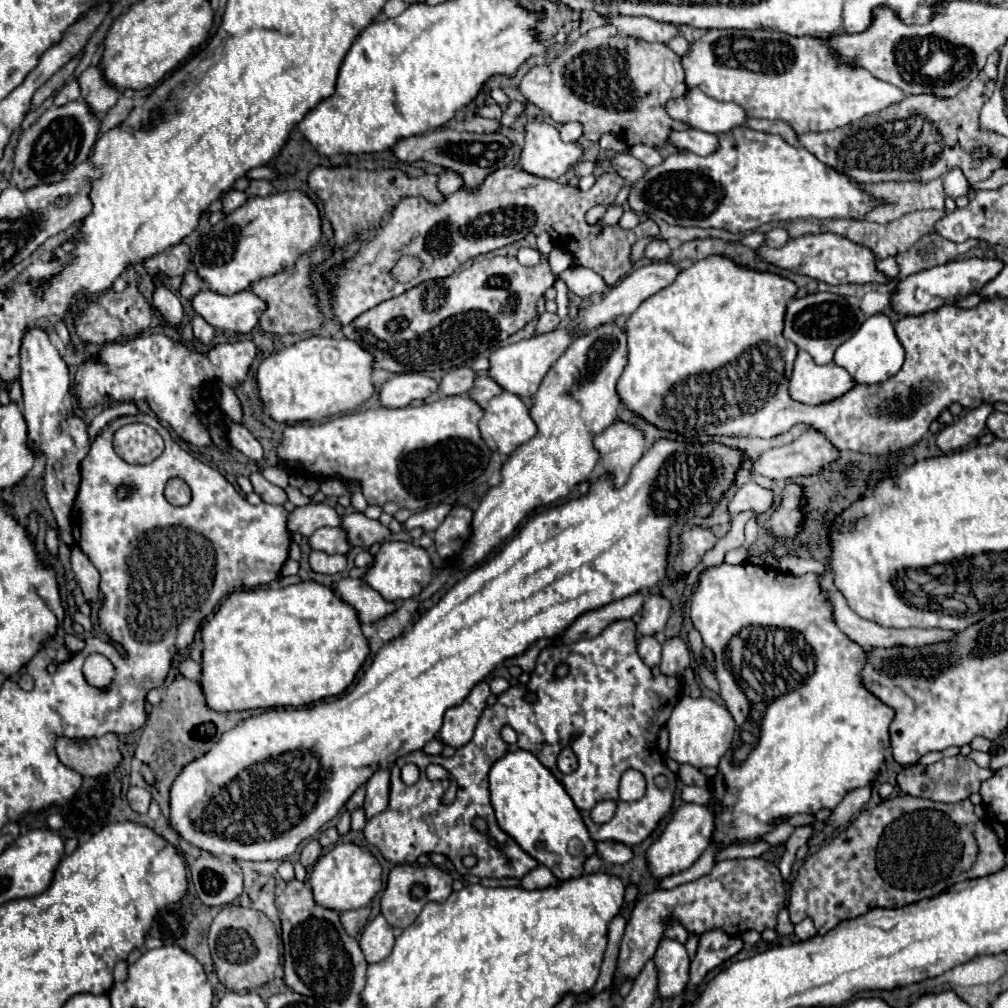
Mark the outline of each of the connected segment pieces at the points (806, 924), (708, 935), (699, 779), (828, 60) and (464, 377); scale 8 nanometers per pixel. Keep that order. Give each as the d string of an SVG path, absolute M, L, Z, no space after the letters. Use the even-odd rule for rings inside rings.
M804 918L802 922L798 922L798 924L794 926L794 932L796 932L796 936L798 936L800 940L808 940L808 938L812 938L812 936L816 934L816 928L814 928L814 924L812 924L810 918Z
M714 928L714 932L704 932L698 942L698 952L690 966L690 986L688 990L694 992L694 988L702 982L706 972L720 966L724 960L732 958L744 948L744 942L740 936L726 936L720 928Z
M688 764L680 766L680 774L678 776L680 776L680 780L684 784L694 784L694 786L708 786L708 782L710 782L698 768L688 766Z
M708 30L700 40L692 42L690 54L682 58L682 64L686 68L688 88L700 88L710 98L722 102L732 100L740 104L750 118L790 122L800 134L842 128L906 98L906 92L874 78L862 66L836 54L822 38L814 36L794 38L774 30Z
M456 368L452 372L448 372L442 380L440 380L440 392L446 396L454 396L454 394L466 394L476 380L476 372L472 368Z

